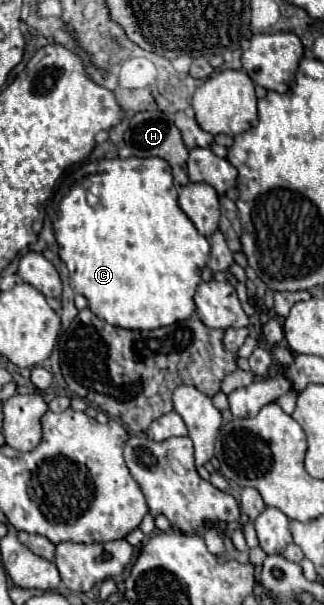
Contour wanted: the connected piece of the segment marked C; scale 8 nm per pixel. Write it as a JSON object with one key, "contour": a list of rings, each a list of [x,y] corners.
{"contour":[[[115,157],[115,159],[105,159],[105,171],[103,173],[88,175],[75,182],[71,191],[61,199],[59,217],[57,217],[57,223],[53,223],[55,237],[59,243],[59,257],[67,263],[67,269],[71,275],[71,285],[73,285],[75,293],[83,295],[89,303],[89,309],[99,319],[105,319],[109,325],[131,330],[157,329],[157,327],[173,325],[177,321],[185,321],[195,311],[193,295],[197,291],[197,285],[201,283],[201,271],[209,259],[209,241],[195,229],[193,221],[181,211],[181,207],[177,205],[177,191],[169,191],[171,187],[173,187],[173,175],[171,175],[171,167],[165,159],[161,159],[161,157],[149,157],[149,159],[139,159],[139,157],[119,159],[119,157]]]}

